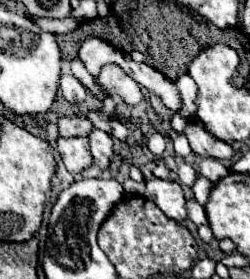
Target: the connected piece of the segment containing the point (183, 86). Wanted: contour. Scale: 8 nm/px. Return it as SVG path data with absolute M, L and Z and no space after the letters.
M182 75L178 81L176 81L176 87L180 89L182 93L182 117L190 123L190 113L194 113L194 93L196 93L196 83L190 75Z

